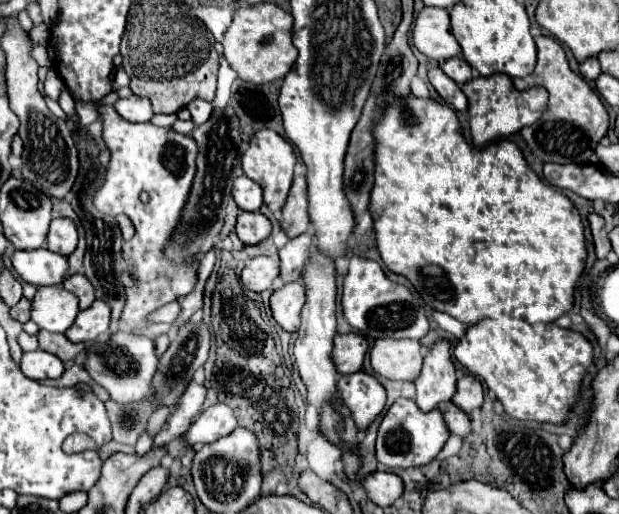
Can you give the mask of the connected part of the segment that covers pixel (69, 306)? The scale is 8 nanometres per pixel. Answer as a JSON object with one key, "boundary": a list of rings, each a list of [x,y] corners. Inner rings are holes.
{"boundary":[[[40,287],[32,299],[32,321],[50,333],[64,333],[78,315],[78,299],[62,287]]]}

